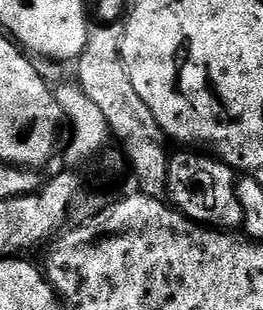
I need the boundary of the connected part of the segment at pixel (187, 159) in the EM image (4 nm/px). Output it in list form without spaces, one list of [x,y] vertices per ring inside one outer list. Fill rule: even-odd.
[[[193,150],[169,157],[168,199],[172,207],[186,220],[198,226],[208,226],[214,230],[237,230],[241,228],[241,207],[237,201],[235,172],[227,164],[209,154],[198,154]]]

